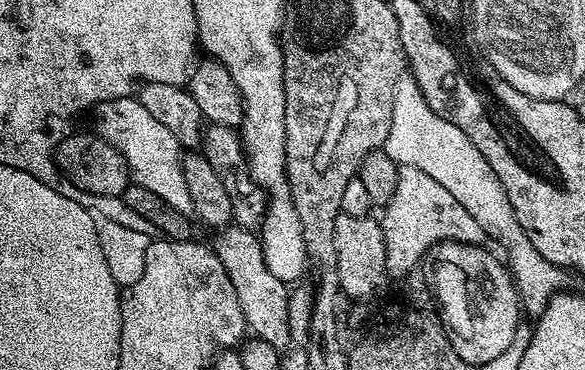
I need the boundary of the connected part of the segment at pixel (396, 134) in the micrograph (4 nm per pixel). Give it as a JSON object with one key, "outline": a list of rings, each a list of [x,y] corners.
{"outline":[[[411,77],[401,79],[398,85],[398,93],[394,97],[394,117],[390,121],[390,137],[384,142],[382,150],[400,167],[422,169],[422,173],[434,177],[438,185],[450,189],[450,194],[462,204],[462,209],[466,209],[466,213],[482,225],[485,236],[500,243],[525,316],[538,317],[547,309],[548,302],[565,290],[565,268],[546,261],[546,257],[534,249],[530,237],[526,237],[522,225],[518,225],[518,217],[514,217],[514,205],[510,205],[510,197],[506,197],[502,181],[498,181],[498,177],[494,177],[494,169],[486,165],[486,157],[478,153],[474,141],[470,141],[458,125],[438,117],[438,113],[426,105],[415,79]]]}

